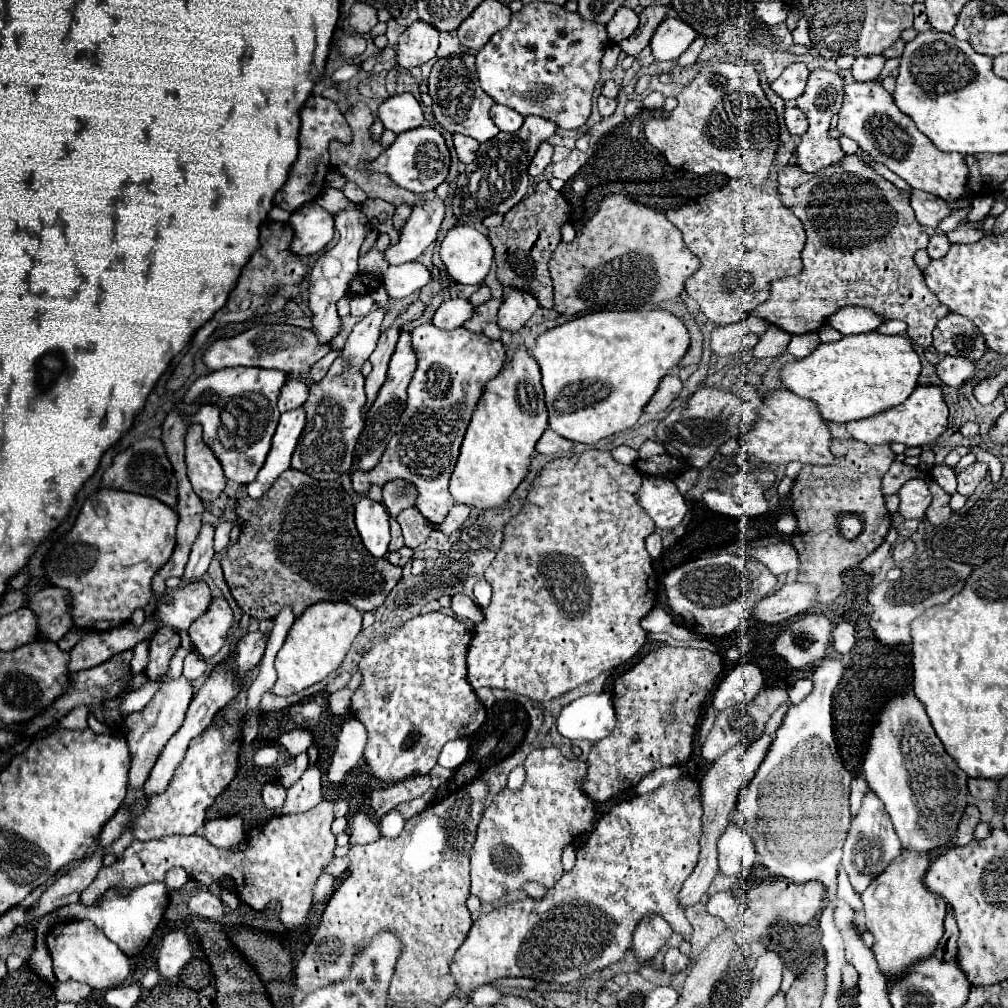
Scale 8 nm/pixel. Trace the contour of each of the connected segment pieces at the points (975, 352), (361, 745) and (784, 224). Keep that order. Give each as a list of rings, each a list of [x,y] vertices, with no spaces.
[[[949,312],[945,318],[939,320],[937,328],[933,330],[933,348],[939,354],[979,360],[985,352],[985,342],[975,324],[971,324],[971,320]]]
[[[355,716],[345,718],[343,730],[339,736],[339,744],[335,748],[335,754],[333,754],[333,760],[331,760],[327,773],[330,783],[343,784],[347,772],[363,758],[363,750],[367,744],[367,732],[365,730],[367,728]]]
[[[729,180],[721,190],[705,194],[679,210],[669,210],[667,218],[681,230],[685,246],[701,260],[701,268],[687,280],[687,294],[701,306],[701,312],[719,326],[741,322],[769,296],[773,280],[801,272],[805,230],[791,208],[781,202],[775,182],[753,186],[745,180]]]

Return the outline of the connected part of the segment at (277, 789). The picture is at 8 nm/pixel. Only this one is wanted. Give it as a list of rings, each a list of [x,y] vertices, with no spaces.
[[[267,784],[263,788],[263,802],[271,814],[275,814],[277,810],[283,808],[285,796],[287,796],[287,790],[281,784]]]

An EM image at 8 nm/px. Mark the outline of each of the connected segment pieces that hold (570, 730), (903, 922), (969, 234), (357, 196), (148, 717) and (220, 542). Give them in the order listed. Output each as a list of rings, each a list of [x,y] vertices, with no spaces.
[[[587,694],[567,704],[559,718],[557,730],[571,740],[599,742],[613,732],[617,716],[609,694]]]
[[[905,852],[903,856],[895,858],[885,868],[885,872],[877,876],[861,894],[867,914],[865,926],[875,936],[875,960],[887,980],[893,982],[905,976],[911,964],[929,958],[943,936],[943,918],[947,914],[947,904],[939,894],[927,890],[923,882],[927,868],[927,856],[915,856],[915,852]]]
[[[979,222],[961,224],[957,230],[947,232],[947,238],[951,242],[975,242],[975,240],[983,238],[983,226]]]
[[[347,182],[347,184],[343,186],[343,192],[345,192],[345,196],[347,196],[351,202],[357,202],[357,204],[361,204],[361,202],[367,198],[367,194],[365,194],[357,184],[353,184],[353,182]]]
[[[181,676],[179,680],[165,684],[141,712],[133,712],[123,718],[123,734],[125,734],[129,752],[131,752],[131,768],[129,768],[129,788],[131,790],[135,790],[135,792],[143,790],[165,744],[179,730],[179,724],[183,724],[183,716],[189,708],[191,696],[193,696],[191,682]]]
[[[223,522],[217,526],[214,534],[214,550],[221,552],[229,546],[230,542],[231,522]]]

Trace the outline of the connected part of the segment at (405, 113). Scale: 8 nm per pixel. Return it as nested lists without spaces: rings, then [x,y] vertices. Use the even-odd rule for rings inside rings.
[[[397,94],[379,106],[379,120],[395,134],[423,126],[421,102],[413,94]]]

